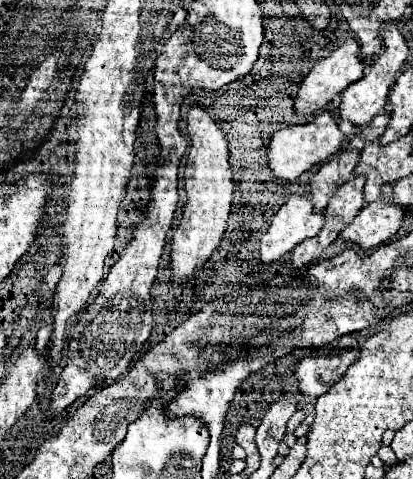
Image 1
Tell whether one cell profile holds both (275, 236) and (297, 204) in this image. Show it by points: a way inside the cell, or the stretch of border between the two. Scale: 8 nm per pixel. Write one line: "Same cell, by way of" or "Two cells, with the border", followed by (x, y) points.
Same cell, by way of (292, 221)

